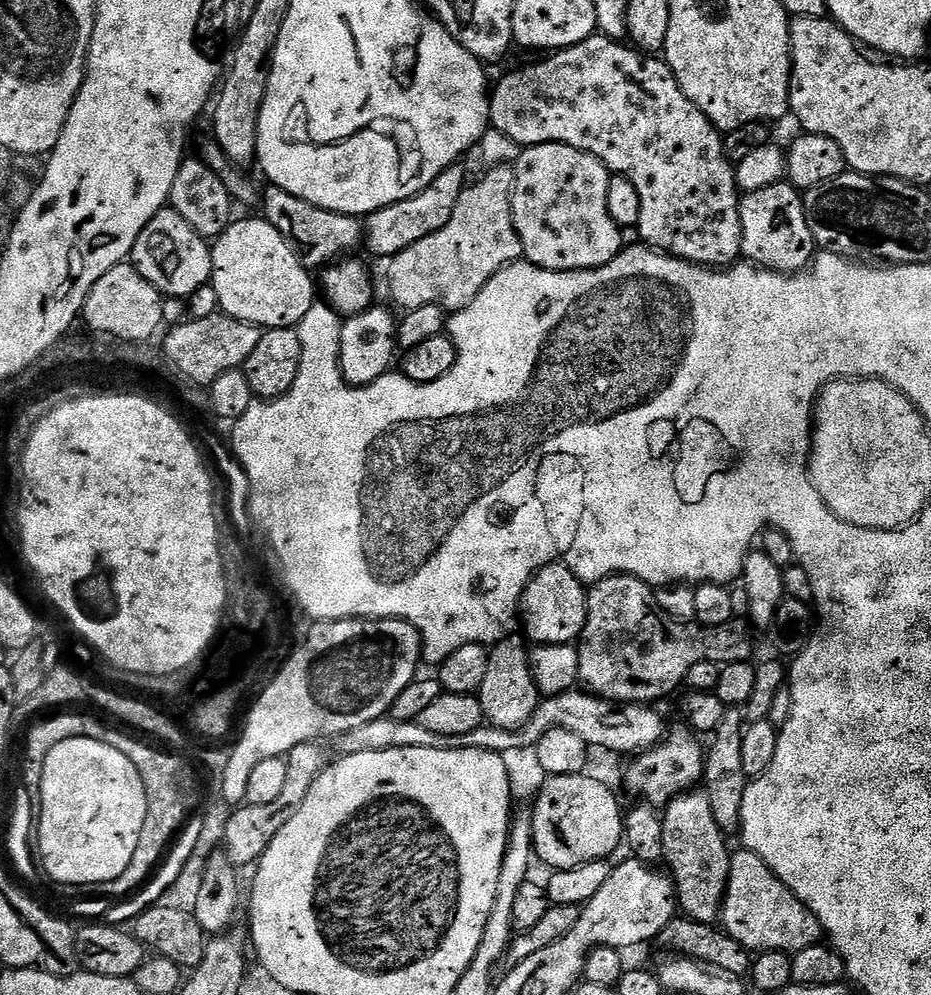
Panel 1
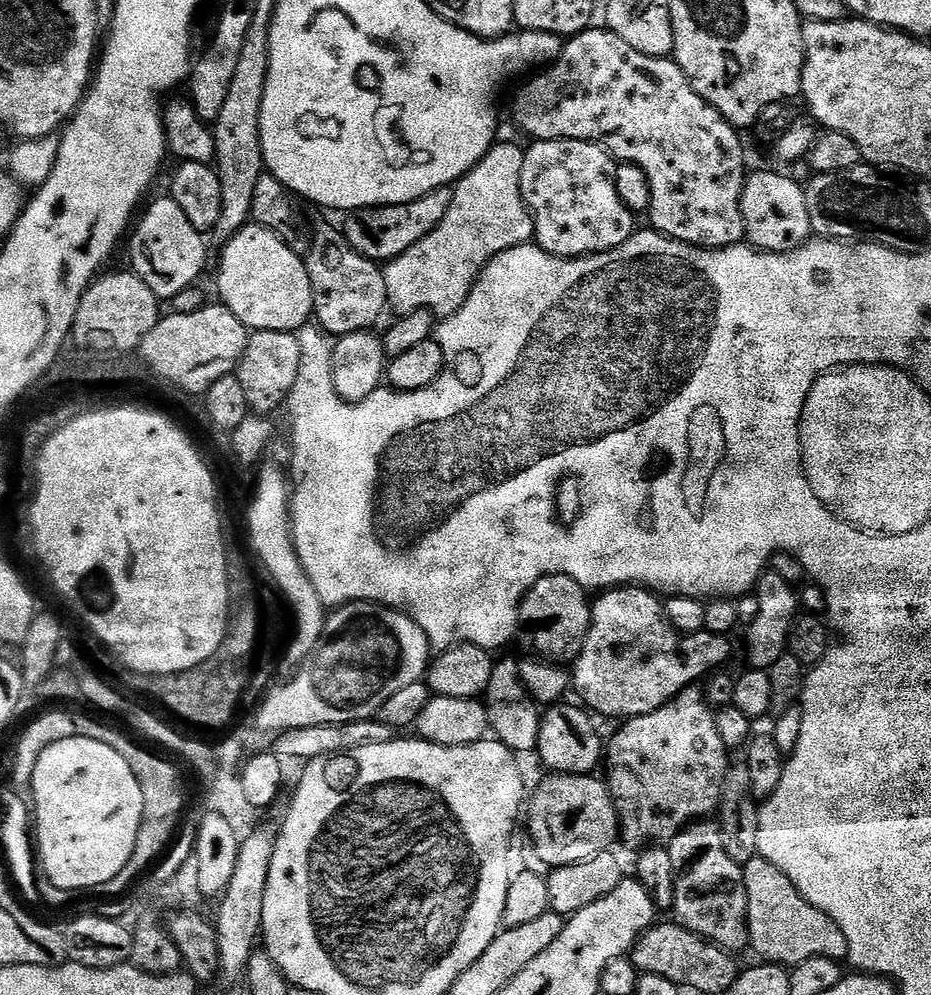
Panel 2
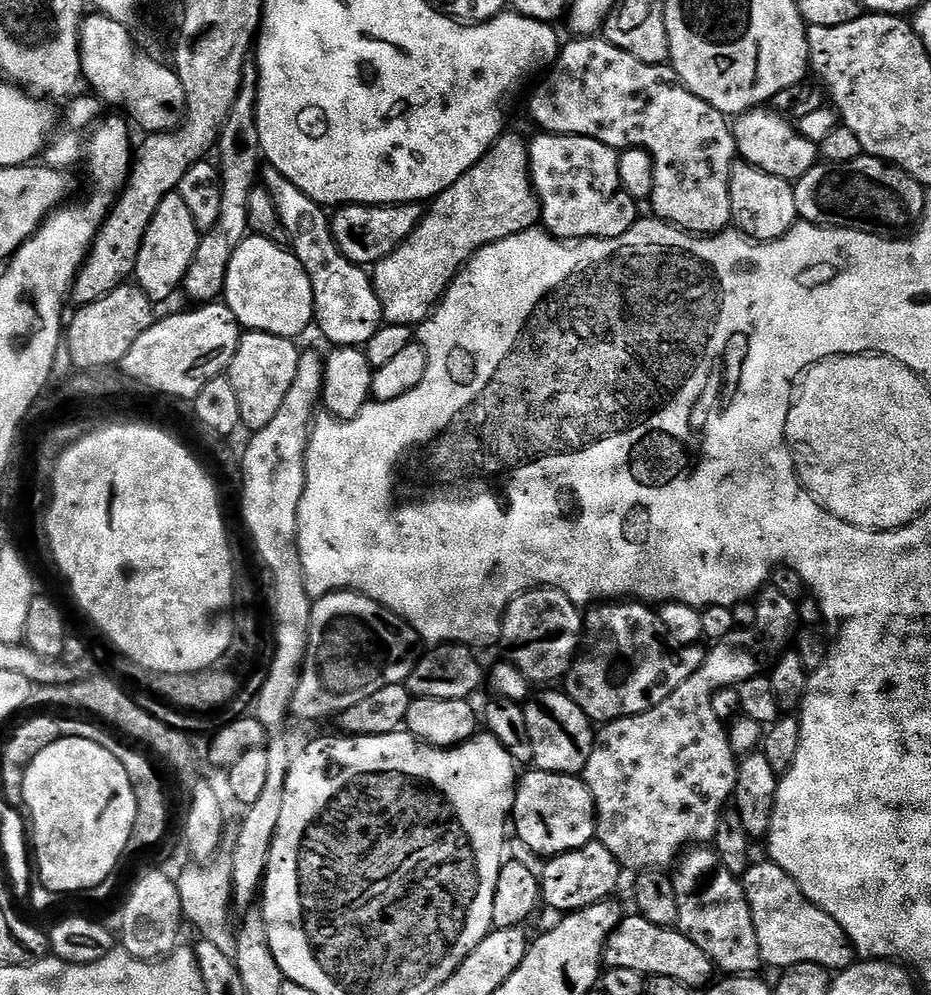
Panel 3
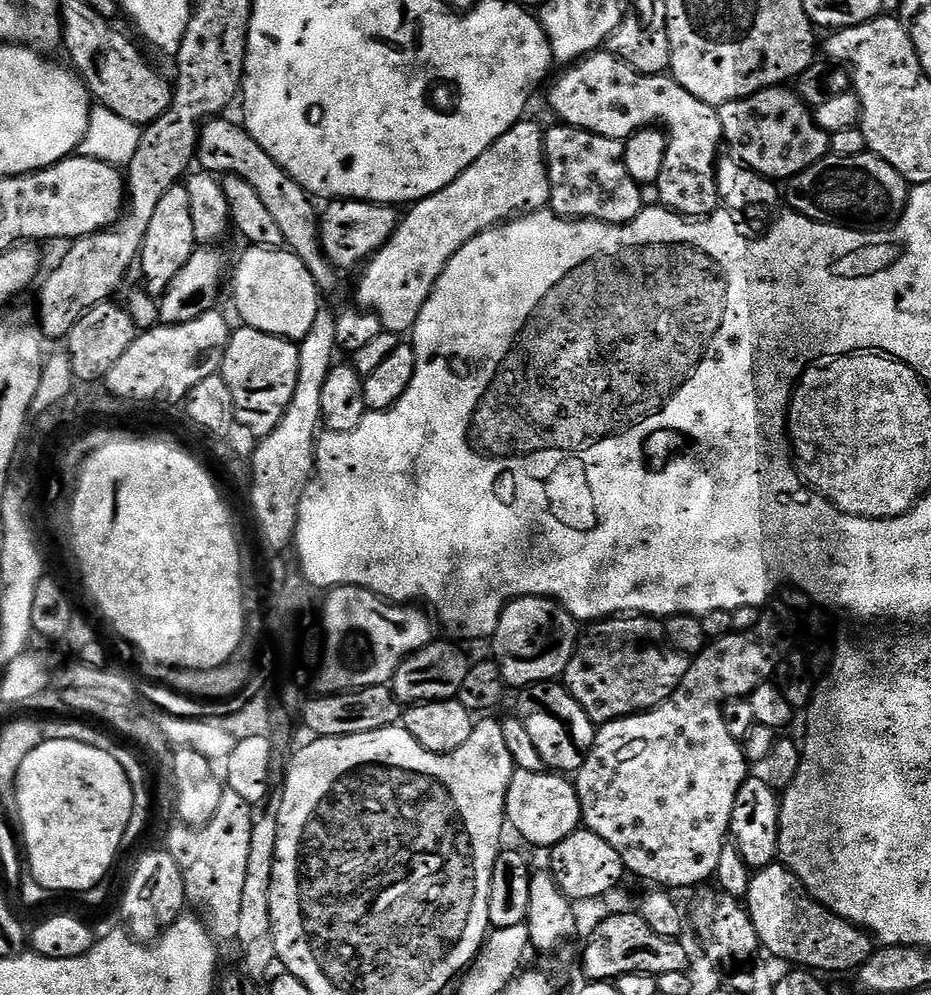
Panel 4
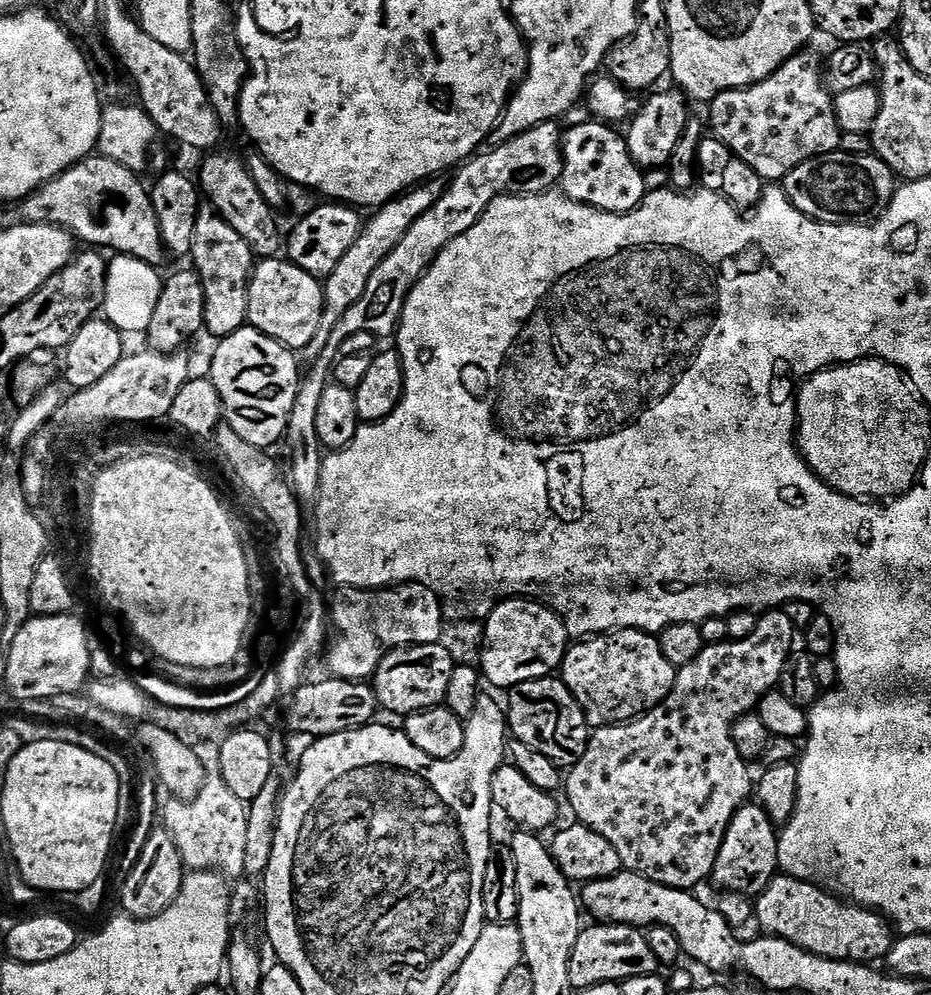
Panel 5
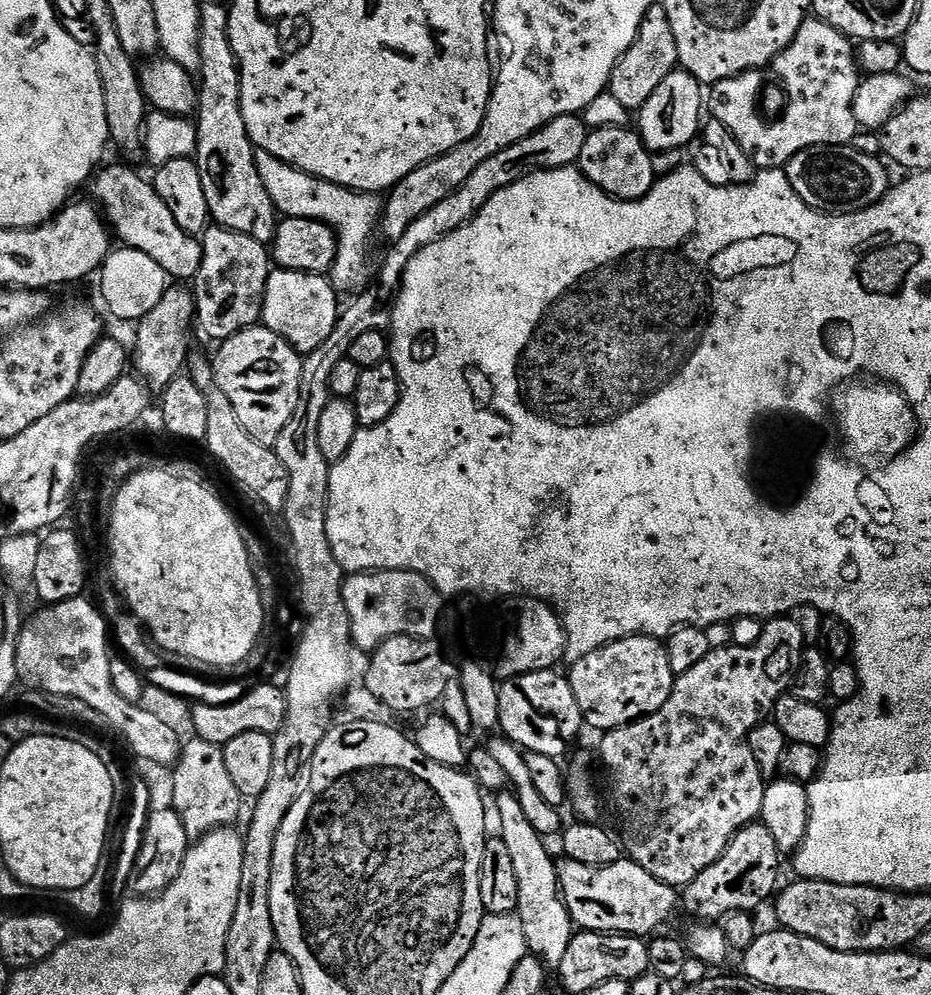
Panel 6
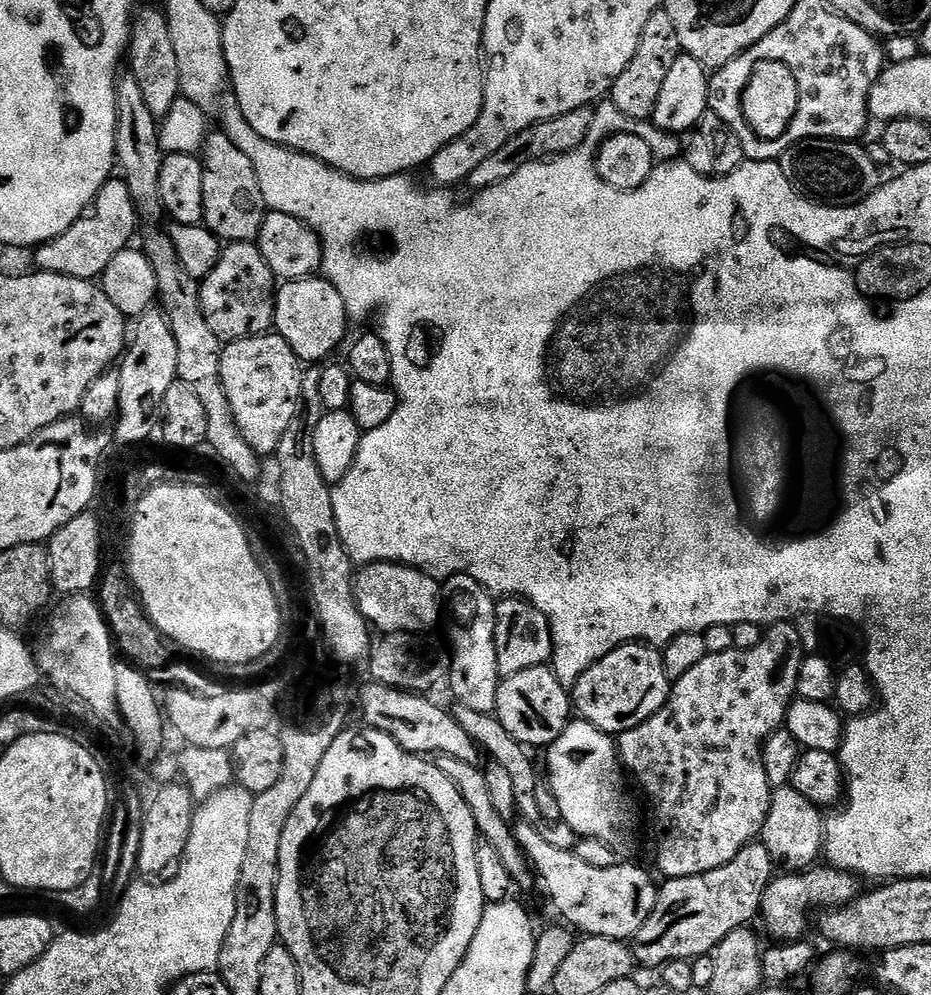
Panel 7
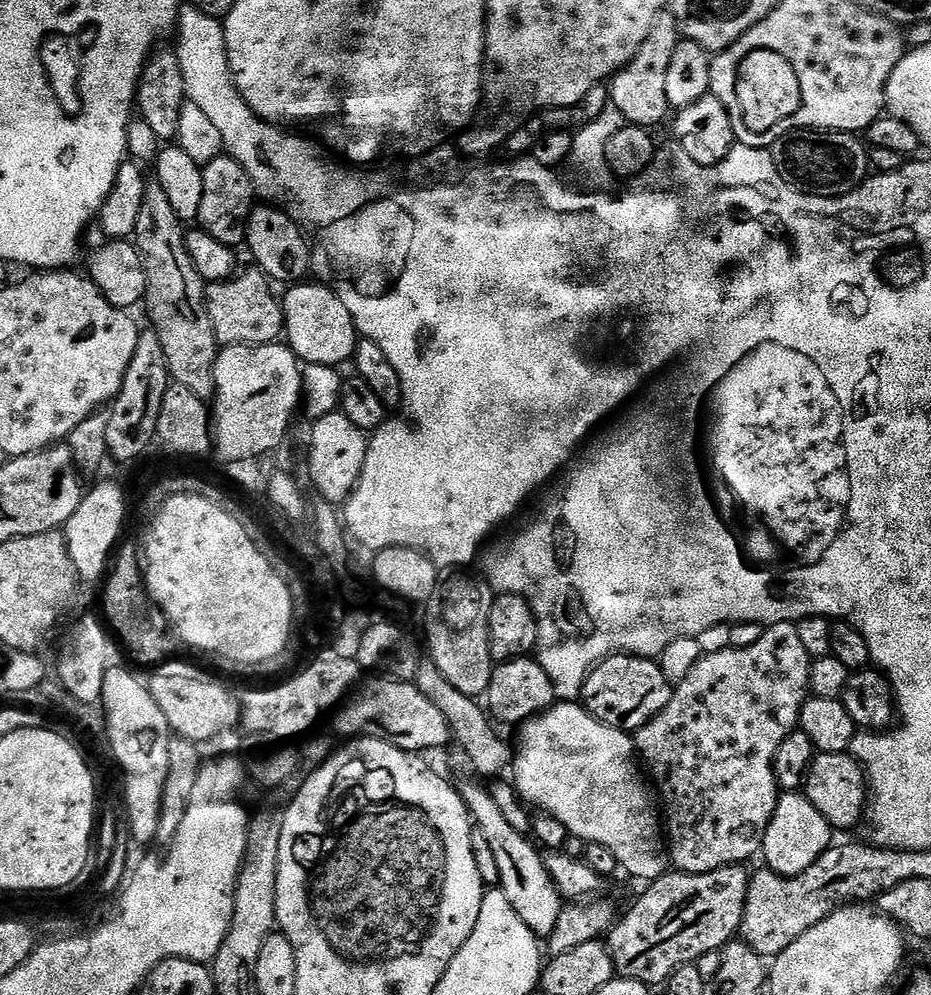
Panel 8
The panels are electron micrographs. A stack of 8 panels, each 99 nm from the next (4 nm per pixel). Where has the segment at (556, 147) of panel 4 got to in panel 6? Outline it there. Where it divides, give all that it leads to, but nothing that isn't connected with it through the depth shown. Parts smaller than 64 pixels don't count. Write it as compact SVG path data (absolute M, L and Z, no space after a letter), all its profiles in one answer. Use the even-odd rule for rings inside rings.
M609 126L593 128L586 138L586 146L582 146L582 154L578 167L594 186L598 186L615 200L640 200L656 185L658 171L653 153L644 145L639 131L628 126Z

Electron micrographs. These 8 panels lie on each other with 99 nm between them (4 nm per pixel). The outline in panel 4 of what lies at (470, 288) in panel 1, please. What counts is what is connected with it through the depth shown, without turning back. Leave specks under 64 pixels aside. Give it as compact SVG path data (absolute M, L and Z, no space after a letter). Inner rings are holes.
M531 118L506 130L482 158L478 158L450 186L418 200L403 213L394 234L363 265L356 300L361 309L380 319L386 332L411 333L416 316L430 298L442 270L478 234L521 214L549 207L550 182L544 161L544 133Z

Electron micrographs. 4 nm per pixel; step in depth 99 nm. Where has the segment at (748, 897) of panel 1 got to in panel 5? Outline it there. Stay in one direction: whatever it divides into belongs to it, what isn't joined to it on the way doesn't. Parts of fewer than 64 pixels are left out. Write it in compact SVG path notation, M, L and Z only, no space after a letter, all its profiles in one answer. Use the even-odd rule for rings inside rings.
M778 874L755 897L754 907L754 920L760 923L761 933L794 942L794 946L802 946L802 950L810 950L812 954L835 960L880 962L892 949L894 928L887 916L875 908L845 902L839 895L808 880Z

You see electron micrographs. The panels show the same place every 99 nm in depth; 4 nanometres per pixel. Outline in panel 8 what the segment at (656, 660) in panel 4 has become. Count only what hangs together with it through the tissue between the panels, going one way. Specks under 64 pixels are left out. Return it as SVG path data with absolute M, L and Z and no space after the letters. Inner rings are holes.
M627 654L608 656L586 678L582 707L598 722L632 734L646 726L670 702L673 687L655 659Z

